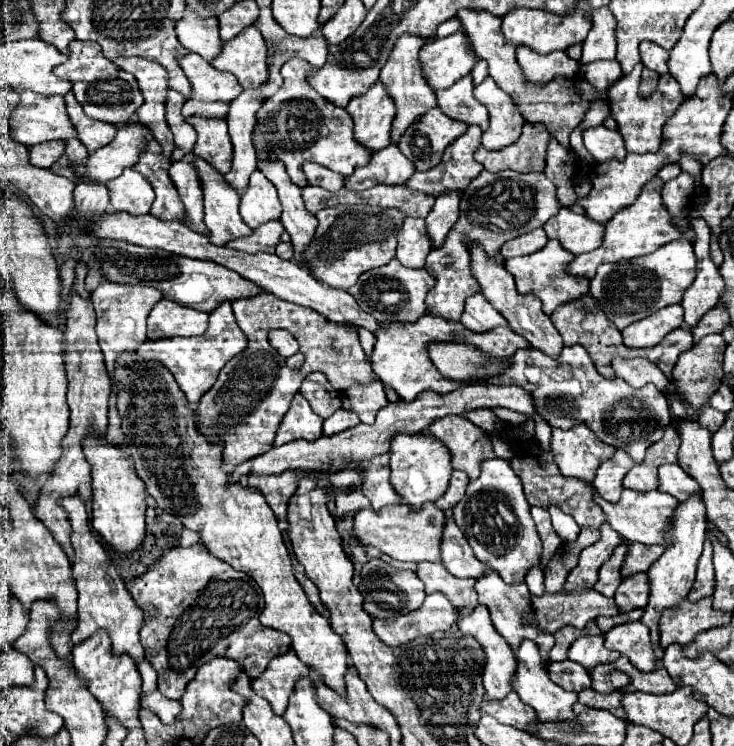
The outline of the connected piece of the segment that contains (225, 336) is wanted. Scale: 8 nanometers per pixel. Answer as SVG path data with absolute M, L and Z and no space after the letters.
M230 302L220 304L210 314L210 326L208 330L198 338L164 338L156 342L144 342L138 348L138 356L146 360L160 360L176 378L180 390L186 394L190 402L198 402L214 384L218 378L218 372L224 368L228 360L232 360L236 354L240 354L246 348L246 336L236 324L234 312Z

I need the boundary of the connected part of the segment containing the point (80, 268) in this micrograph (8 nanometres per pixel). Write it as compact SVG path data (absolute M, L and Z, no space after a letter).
M78 260L78 266L76 266L76 290L80 292L80 296L88 298L90 294L84 290L84 278L86 278L86 266L82 260Z

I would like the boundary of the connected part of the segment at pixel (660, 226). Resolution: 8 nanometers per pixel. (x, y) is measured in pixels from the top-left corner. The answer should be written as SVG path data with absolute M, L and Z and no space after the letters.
M656 176L654 180L650 180L640 196L636 198L634 204L630 204L628 208L620 210L608 224L606 224L606 234L604 234L604 242L600 248L580 254L576 256L576 260L568 266L568 272L574 276L586 276L592 278L596 274L596 268L604 262L618 262L618 260L628 260L628 258L636 258L636 256L644 256L650 254L654 250L658 250L662 246L662 242L672 242L676 238L688 238L688 232L678 230L678 226L672 222L672 216L668 214L664 202L662 202L662 186L664 182Z

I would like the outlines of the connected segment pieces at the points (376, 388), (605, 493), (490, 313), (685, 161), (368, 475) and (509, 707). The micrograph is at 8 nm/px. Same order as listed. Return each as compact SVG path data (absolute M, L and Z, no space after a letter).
M372 382L372 384L356 384L342 392L342 406L356 412L360 416L360 421L364 424L374 424L374 418L380 408L388 404L388 398L384 394L384 384L382 382Z
M616 450L612 460L606 460L600 464L596 478L592 482L594 490L606 500L606 502L618 502L622 494L622 478L626 472L634 466L632 458L624 450Z
M478 292L466 300L466 308L460 322L472 332L488 332L506 324L506 318Z
M682 156L678 164L682 166L682 172L688 172L690 176L696 176L698 178L700 172L702 172L702 164L696 158L692 158L692 156Z
M370 464L364 472L362 492L372 502L372 508L376 512L384 506L400 504L400 496L394 492L394 486L390 484L390 468L378 468L376 464Z
M510 692L504 700L496 700L496 702L484 700L480 710L494 716L500 724L508 724L508 726L514 726L518 730L528 730L532 724L536 724L534 708L526 706L516 696L516 692Z

